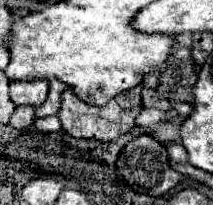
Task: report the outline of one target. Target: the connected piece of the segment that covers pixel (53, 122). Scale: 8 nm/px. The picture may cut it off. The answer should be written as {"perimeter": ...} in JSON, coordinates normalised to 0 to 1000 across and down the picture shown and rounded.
{"perimeter":[[[254,561],[164,585],[160,620],[202,649],[244,649],[286,629],[286,600],[272,571]]]}

